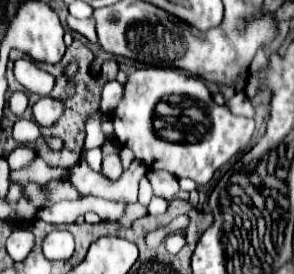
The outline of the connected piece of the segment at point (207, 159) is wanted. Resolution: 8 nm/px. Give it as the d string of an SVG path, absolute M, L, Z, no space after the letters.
M139 65L135 72L127 74L127 80L125 80L125 96L123 100L117 104L117 108L113 110L113 136L115 140L119 142L119 146L123 148L131 148L135 158L141 160L147 168L151 170L165 170L177 178L191 178L195 180L197 184L207 184L213 174L223 166L227 164L235 154L239 154L241 150L245 150L253 138L253 132L255 132L255 120L253 118L243 118L243 116L233 116L225 106L217 106L207 90L207 86L199 80L199 78L189 78L185 72L181 70L175 70L175 68L161 68L161 66L149 66L149 65Z

